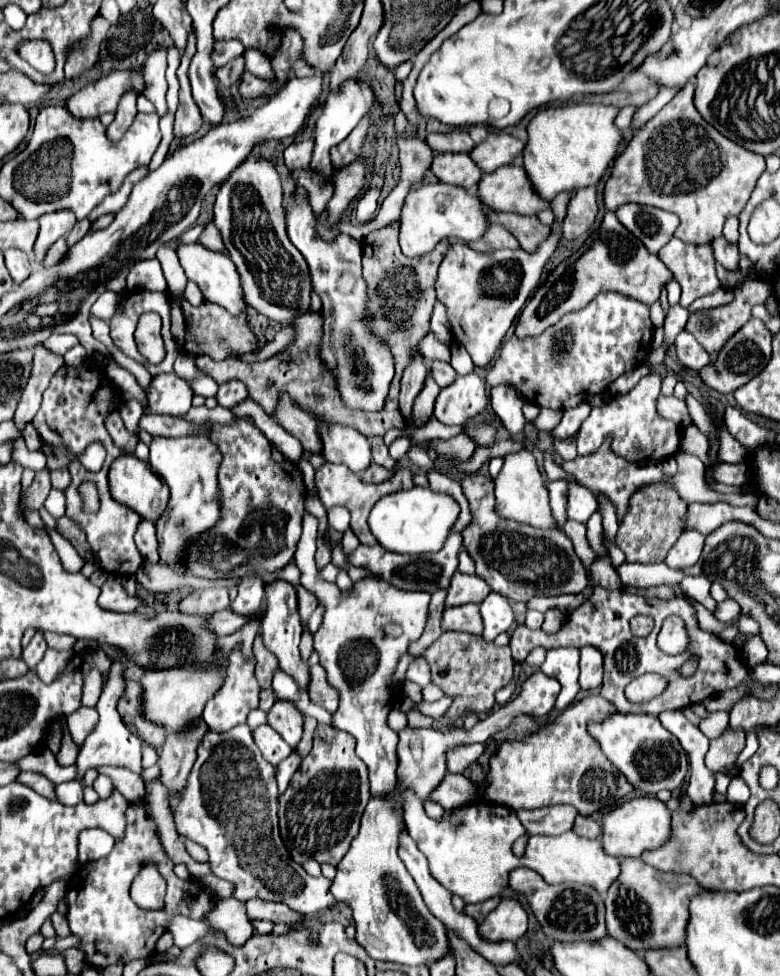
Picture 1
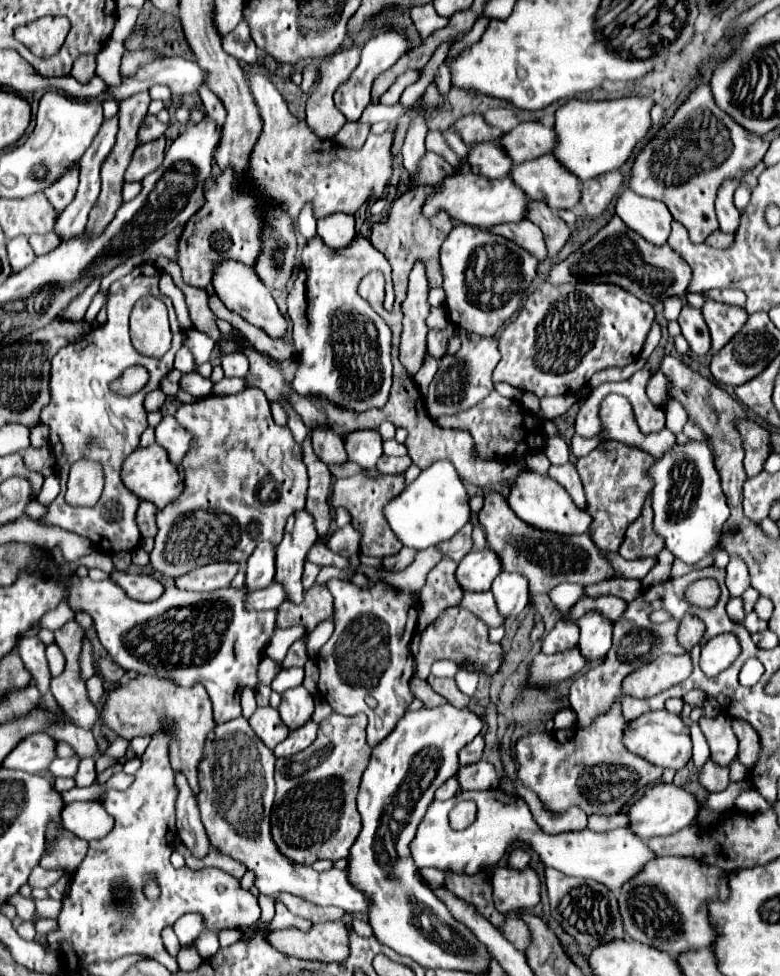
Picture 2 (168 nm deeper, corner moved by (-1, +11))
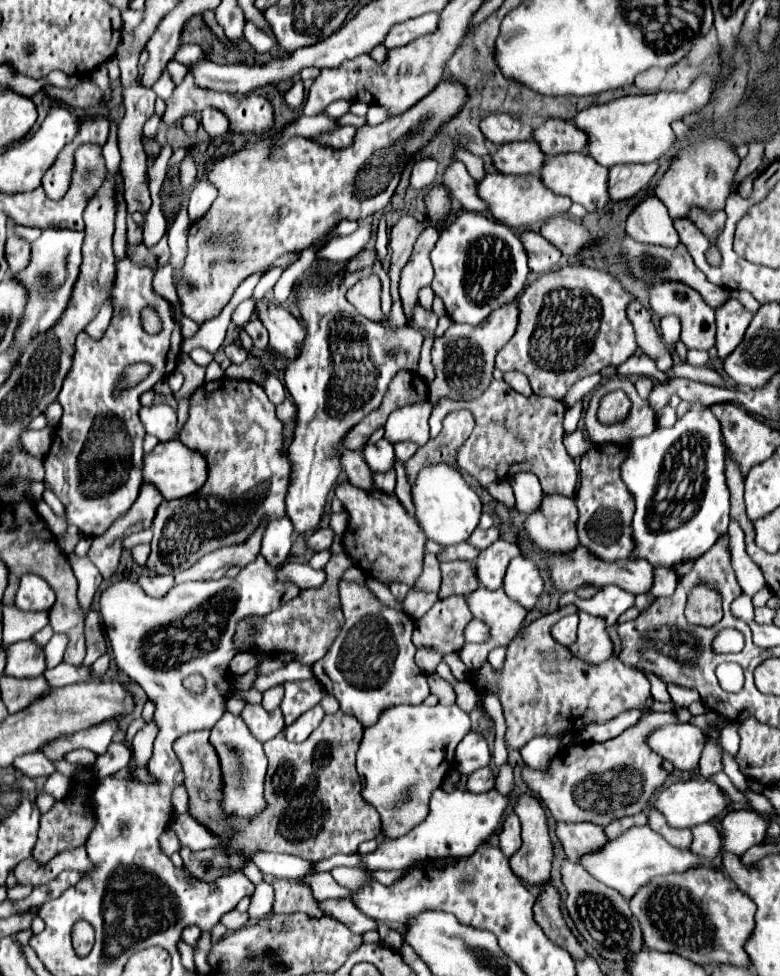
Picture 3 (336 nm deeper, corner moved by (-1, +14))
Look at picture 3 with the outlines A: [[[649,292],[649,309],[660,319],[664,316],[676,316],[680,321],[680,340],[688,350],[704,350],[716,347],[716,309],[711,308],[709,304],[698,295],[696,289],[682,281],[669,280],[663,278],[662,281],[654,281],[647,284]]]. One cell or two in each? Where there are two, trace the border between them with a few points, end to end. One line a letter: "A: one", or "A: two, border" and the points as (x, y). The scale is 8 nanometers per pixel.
A: one

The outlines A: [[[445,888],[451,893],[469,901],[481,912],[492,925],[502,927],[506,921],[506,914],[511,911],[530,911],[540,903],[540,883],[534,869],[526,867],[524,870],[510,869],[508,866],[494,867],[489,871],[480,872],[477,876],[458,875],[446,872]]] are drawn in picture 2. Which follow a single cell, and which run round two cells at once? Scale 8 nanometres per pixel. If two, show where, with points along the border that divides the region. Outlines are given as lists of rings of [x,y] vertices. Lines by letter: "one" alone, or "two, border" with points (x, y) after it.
A: two, border (490, 872), (491, 897), (494, 907), (505, 914)

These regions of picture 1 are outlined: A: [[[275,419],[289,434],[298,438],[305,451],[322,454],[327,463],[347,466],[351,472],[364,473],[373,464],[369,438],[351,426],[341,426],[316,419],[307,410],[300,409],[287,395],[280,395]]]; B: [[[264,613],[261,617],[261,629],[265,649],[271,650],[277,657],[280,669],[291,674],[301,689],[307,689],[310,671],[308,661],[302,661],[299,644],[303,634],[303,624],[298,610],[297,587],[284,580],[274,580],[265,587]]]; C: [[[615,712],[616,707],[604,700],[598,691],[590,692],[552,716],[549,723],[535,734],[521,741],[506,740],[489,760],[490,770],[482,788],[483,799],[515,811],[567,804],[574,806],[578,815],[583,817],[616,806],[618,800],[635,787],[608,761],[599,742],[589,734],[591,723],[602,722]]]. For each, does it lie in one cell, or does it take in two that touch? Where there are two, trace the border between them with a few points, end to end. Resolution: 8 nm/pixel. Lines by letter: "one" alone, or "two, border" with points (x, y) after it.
A: two, border (317, 419), (317, 430), (322, 445), (322, 453)
B: one
C: one

